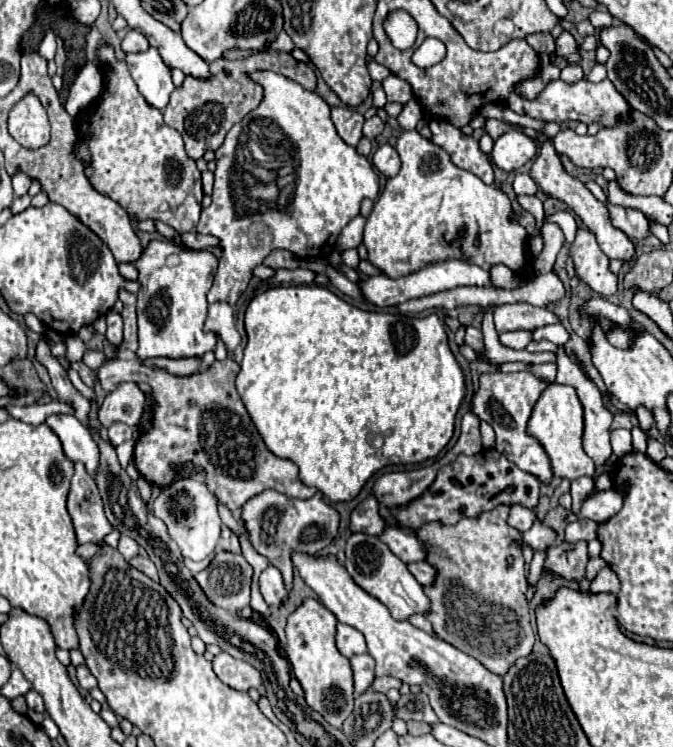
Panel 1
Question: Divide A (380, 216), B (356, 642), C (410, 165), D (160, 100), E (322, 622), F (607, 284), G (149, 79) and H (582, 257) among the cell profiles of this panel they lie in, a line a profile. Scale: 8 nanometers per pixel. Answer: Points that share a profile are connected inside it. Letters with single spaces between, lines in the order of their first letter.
A C
B
D G
E
F H

